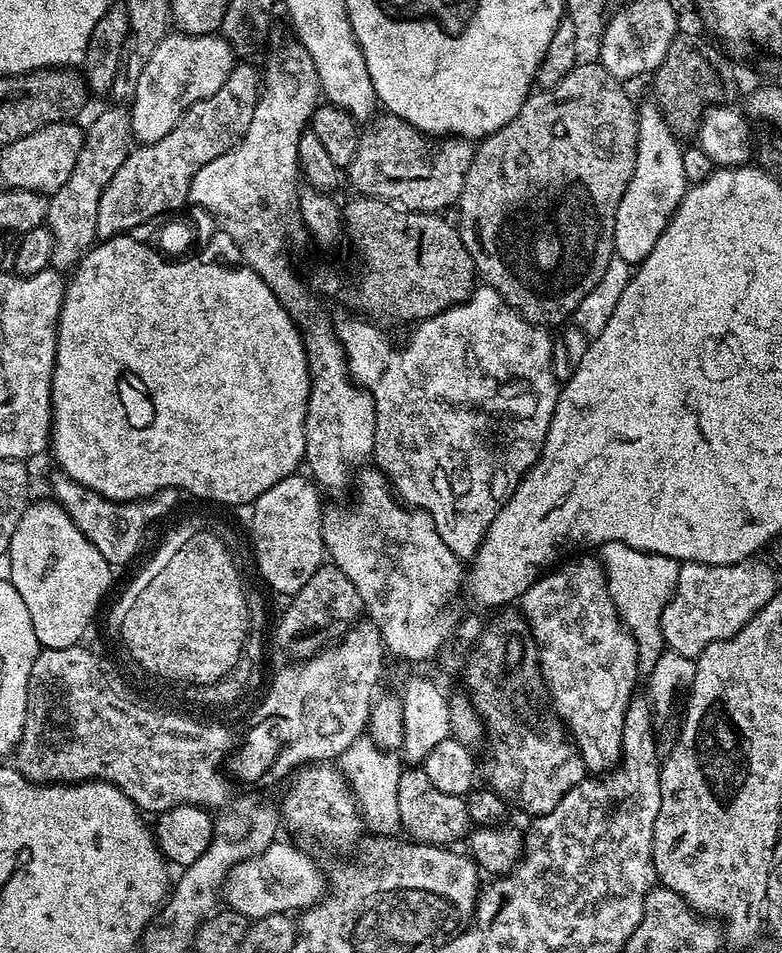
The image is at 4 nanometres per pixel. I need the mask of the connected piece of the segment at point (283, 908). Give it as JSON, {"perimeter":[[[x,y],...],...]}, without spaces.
{"perimeter":[[[285,842],[273,844],[257,856],[234,865],[222,885],[223,903],[252,922],[270,914],[303,913],[325,896],[326,876],[320,873],[319,866],[302,849]]]}

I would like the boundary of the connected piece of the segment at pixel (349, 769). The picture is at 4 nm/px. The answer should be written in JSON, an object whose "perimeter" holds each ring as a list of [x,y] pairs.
{"perimeter":[[[361,738],[353,742],[338,759],[338,767],[344,774],[352,794],[356,798],[356,806],[360,810],[361,816],[369,833],[384,832],[380,834],[392,834],[388,832],[397,831],[400,828],[400,819],[398,818],[398,778],[402,771],[402,764],[391,751],[384,751],[377,746],[370,738]]]}

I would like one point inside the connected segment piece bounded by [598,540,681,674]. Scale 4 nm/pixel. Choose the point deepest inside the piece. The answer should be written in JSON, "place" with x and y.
{"place":[640,583]}

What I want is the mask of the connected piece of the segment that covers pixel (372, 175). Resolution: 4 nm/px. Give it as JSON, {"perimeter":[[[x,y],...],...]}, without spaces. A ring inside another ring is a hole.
{"perimeter":[[[391,114],[382,116],[371,126],[368,126],[373,126],[373,128],[365,127],[361,131],[358,150],[354,150],[354,158],[348,163],[346,180],[348,178],[352,183],[353,193],[361,196],[373,196],[375,200],[398,202],[401,209],[409,212],[443,213],[444,208],[450,207],[451,204],[453,207],[462,194],[462,186],[464,185],[462,174],[467,174],[466,166],[472,165],[470,149],[474,146],[466,146],[466,138],[463,142],[454,142],[454,136],[429,139],[425,133],[410,126],[402,118]]]}

